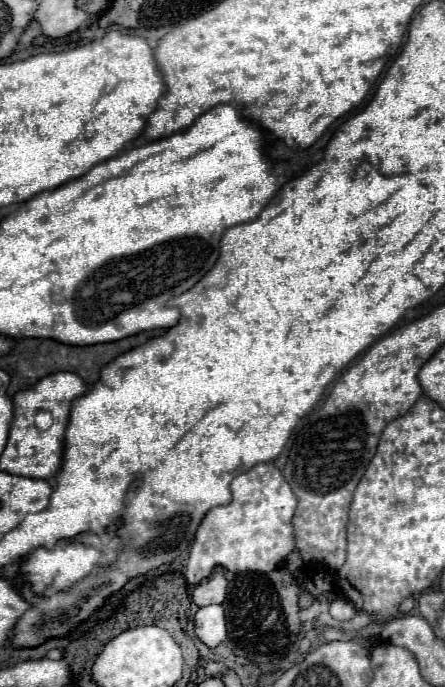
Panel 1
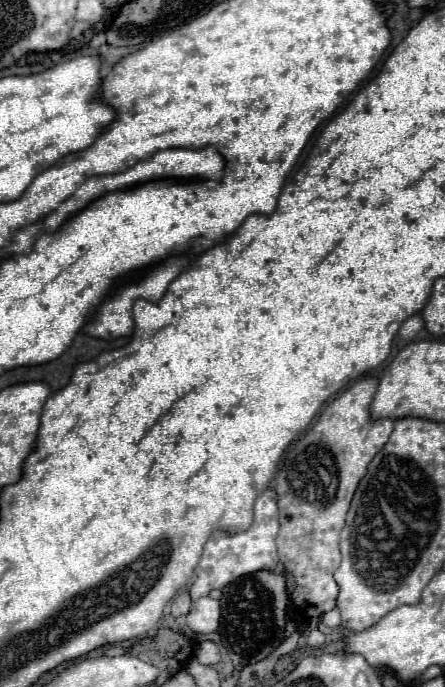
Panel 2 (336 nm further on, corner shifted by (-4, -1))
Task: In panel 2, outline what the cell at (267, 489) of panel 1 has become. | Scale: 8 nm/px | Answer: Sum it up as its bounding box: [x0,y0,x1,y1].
[189,490,279,602]

